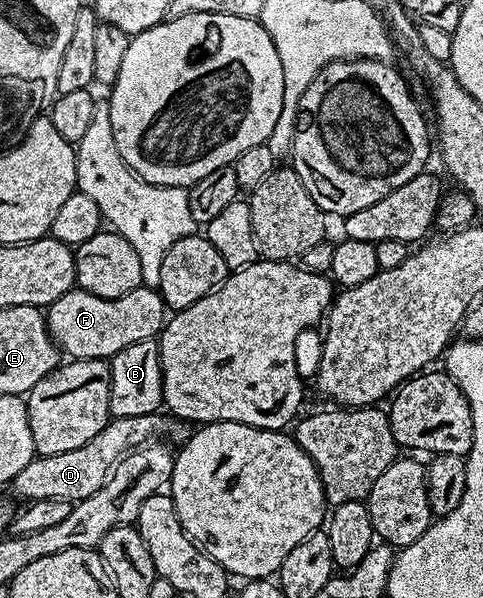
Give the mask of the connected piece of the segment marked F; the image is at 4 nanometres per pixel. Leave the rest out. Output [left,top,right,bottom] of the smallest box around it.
[45,285,168,360]

